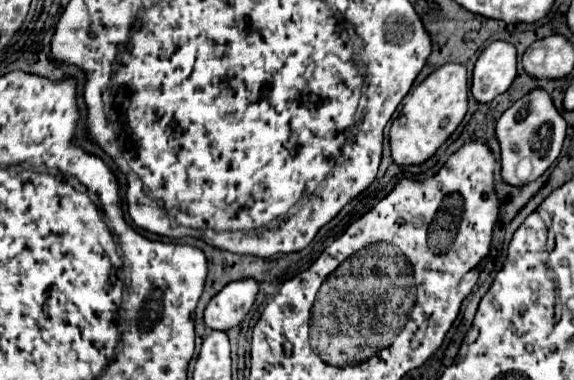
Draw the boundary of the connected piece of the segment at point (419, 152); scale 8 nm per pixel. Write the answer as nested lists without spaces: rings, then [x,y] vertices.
[[[445,63],[405,99],[401,115],[391,125],[391,157],[397,165],[417,165],[429,159],[437,147],[457,129],[467,113],[467,65]]]

